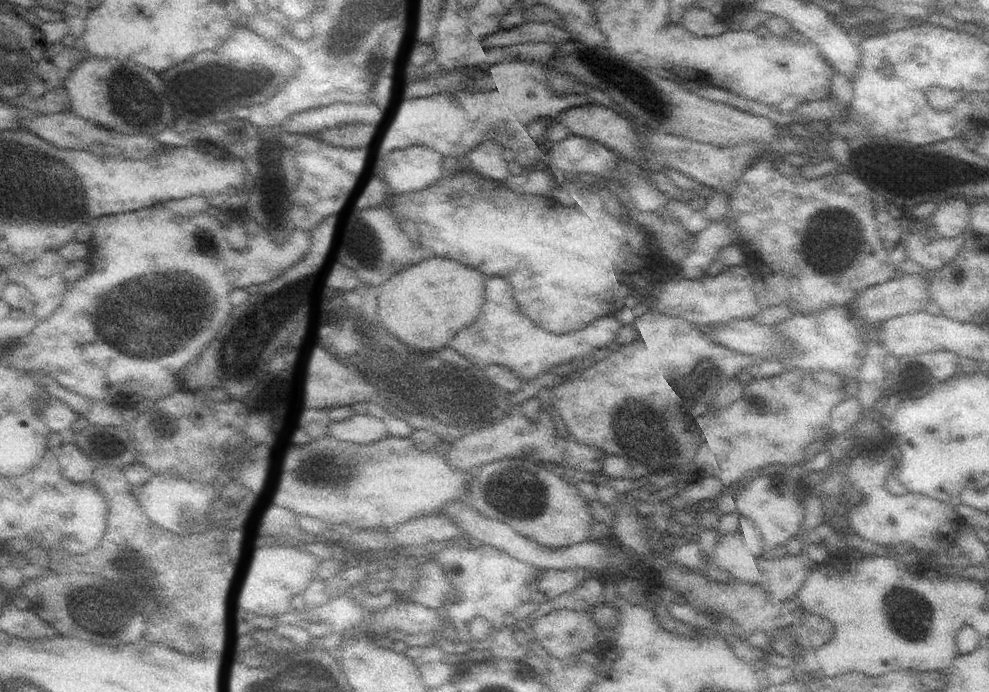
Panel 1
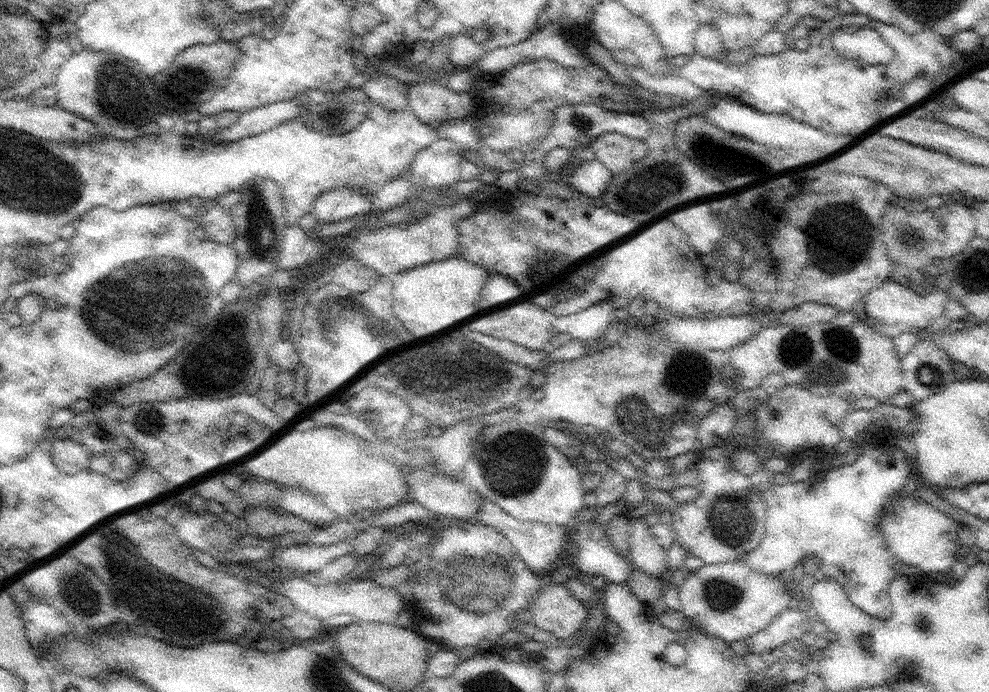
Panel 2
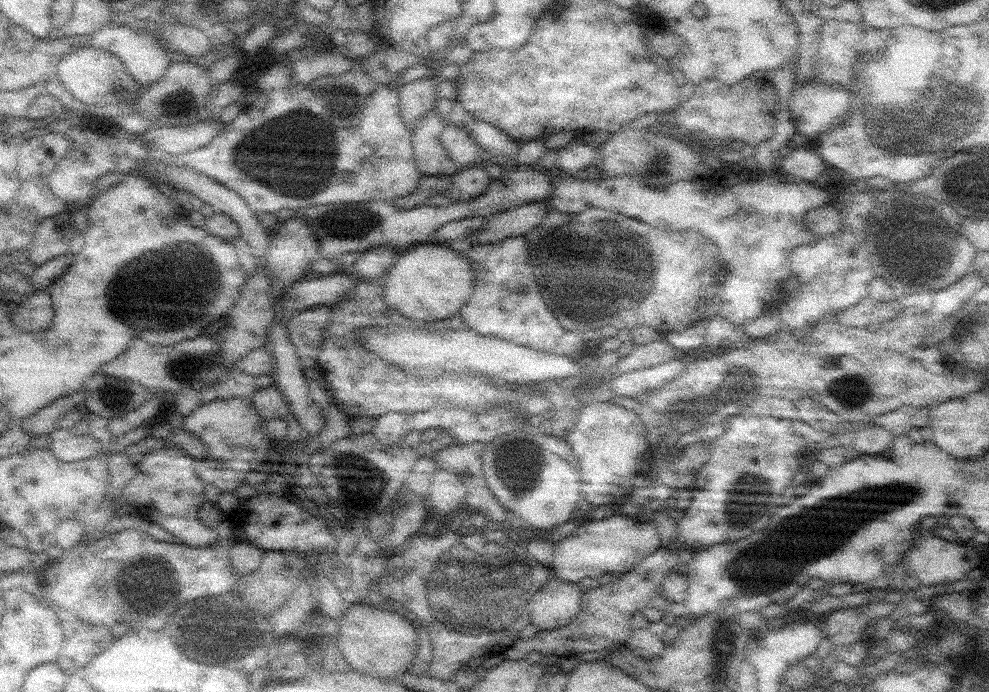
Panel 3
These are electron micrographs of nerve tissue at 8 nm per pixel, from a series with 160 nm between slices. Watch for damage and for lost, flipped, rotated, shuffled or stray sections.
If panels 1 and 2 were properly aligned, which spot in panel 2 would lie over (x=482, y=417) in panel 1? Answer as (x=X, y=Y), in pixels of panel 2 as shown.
(x=482, y=395)

